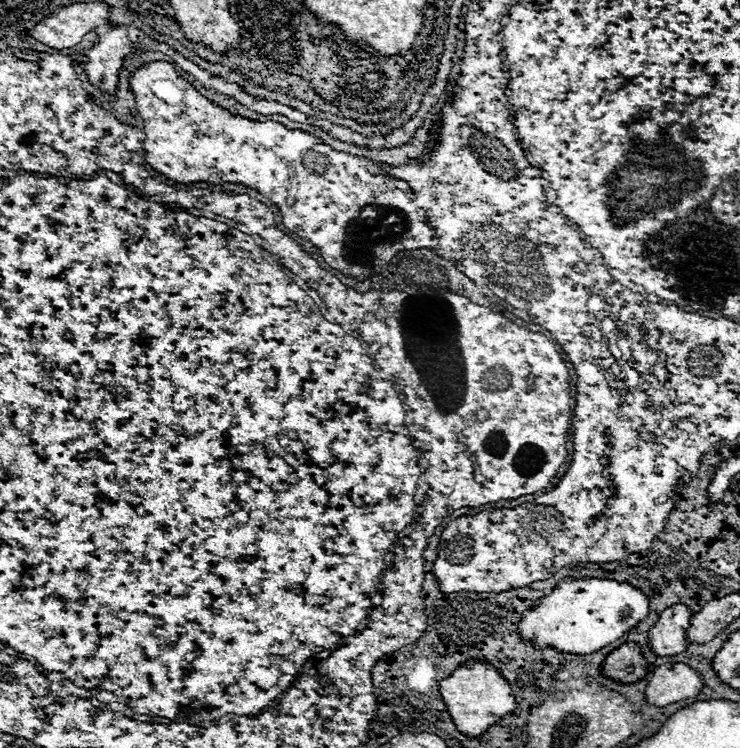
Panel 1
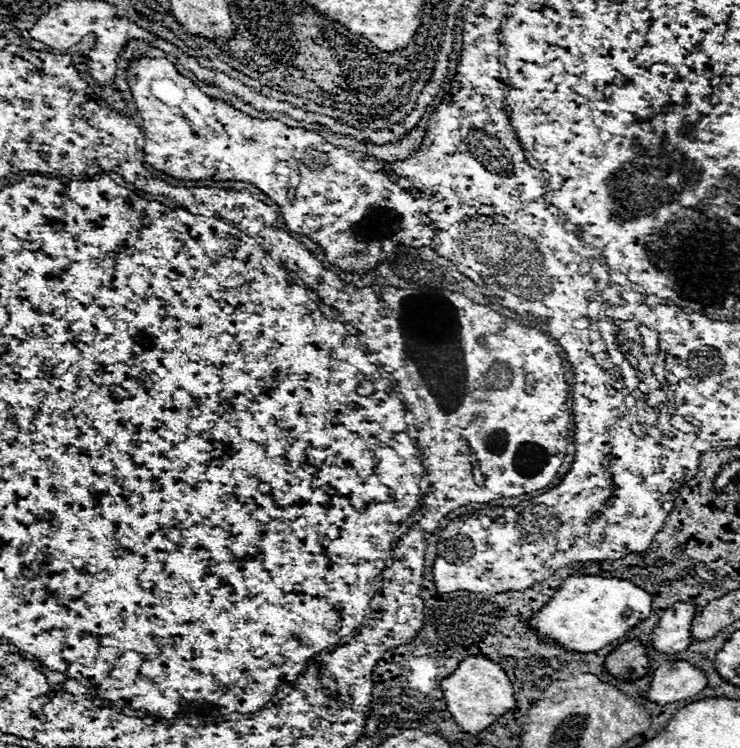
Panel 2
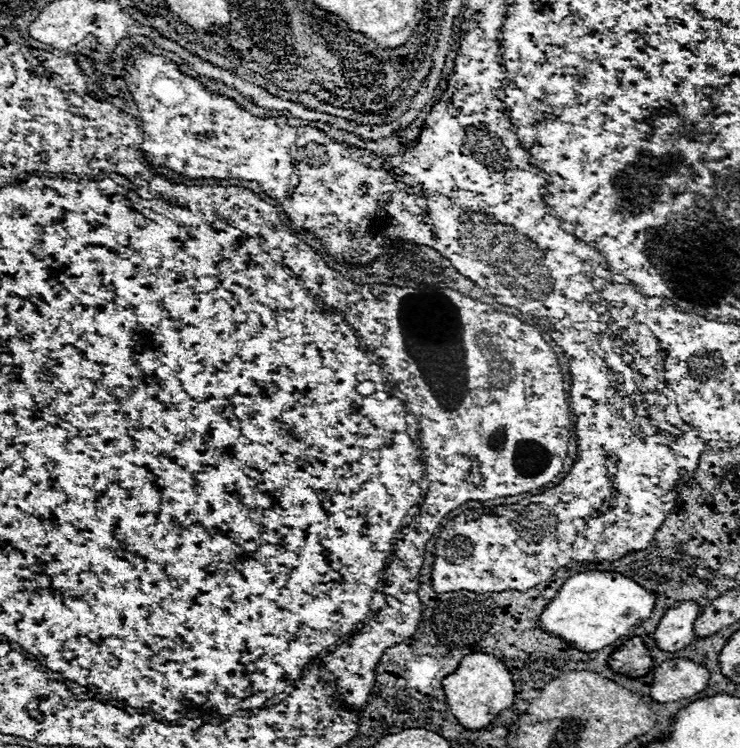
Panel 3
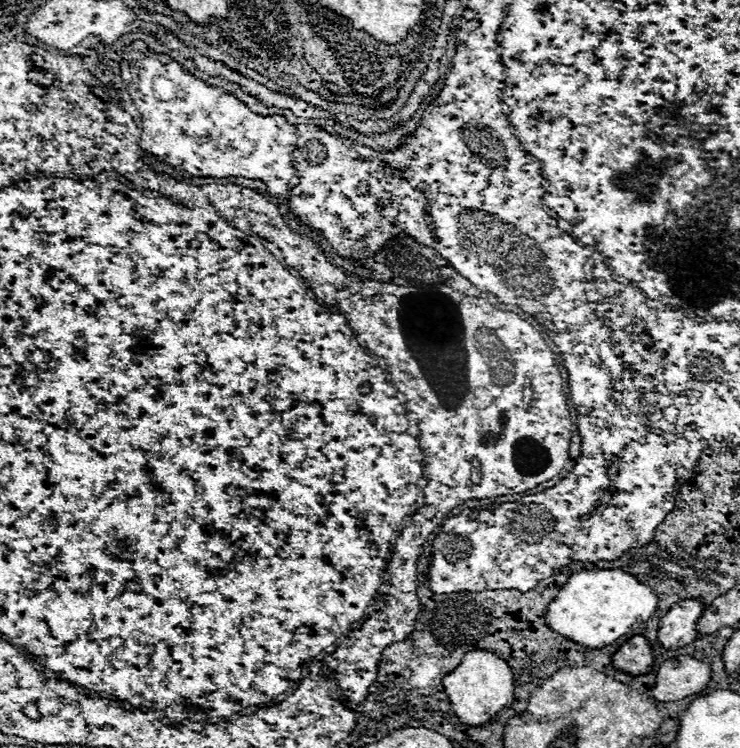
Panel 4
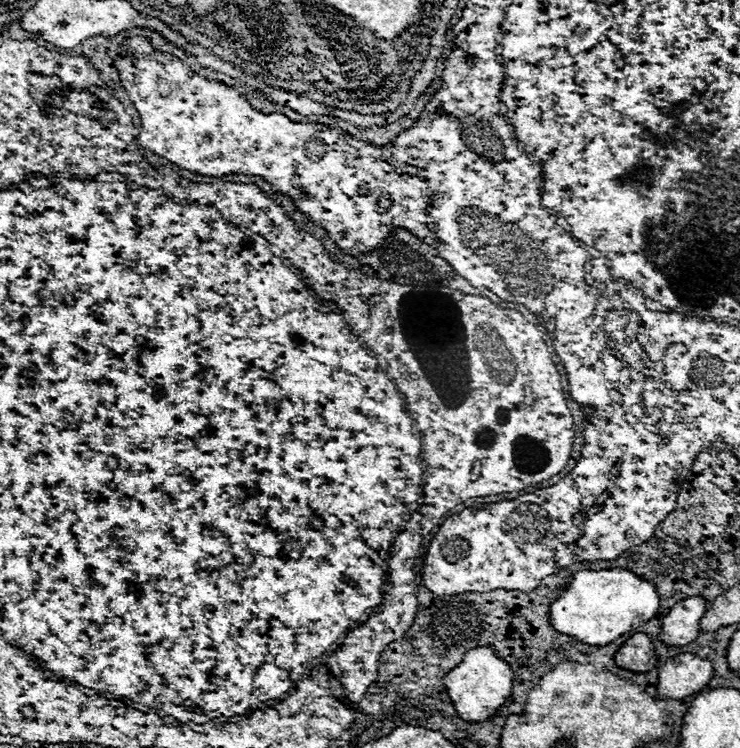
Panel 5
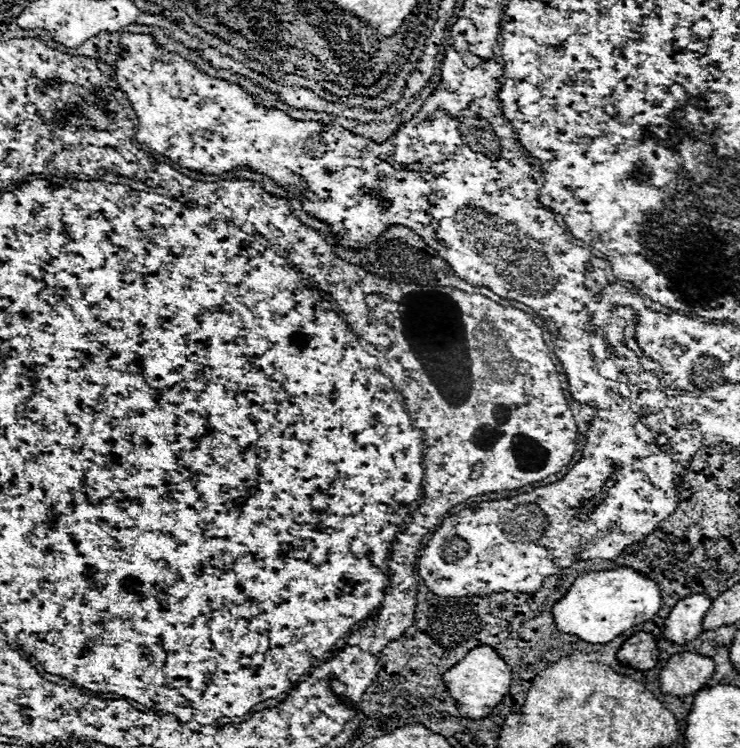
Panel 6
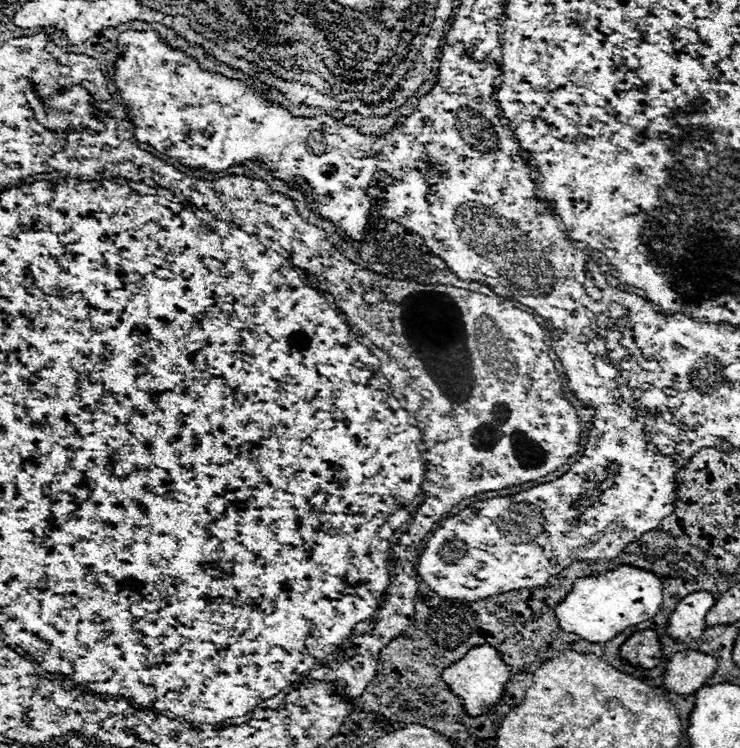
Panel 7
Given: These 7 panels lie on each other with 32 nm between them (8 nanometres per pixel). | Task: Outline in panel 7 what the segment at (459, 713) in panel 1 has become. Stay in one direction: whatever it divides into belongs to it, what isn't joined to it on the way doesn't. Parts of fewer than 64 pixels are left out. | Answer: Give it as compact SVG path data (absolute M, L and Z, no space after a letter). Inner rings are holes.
M490 644L470 648L468 654L462 660L454 662L452 666L448 666L442 672L442 680L450 686L450 690L454 694L458 694L464 700L466 712L474 714L474 716L480 716L480 714L488 712L502 698L504 684L506 684L508 676L510 676L508 666L502 662L498 650L494 646L490 646Z

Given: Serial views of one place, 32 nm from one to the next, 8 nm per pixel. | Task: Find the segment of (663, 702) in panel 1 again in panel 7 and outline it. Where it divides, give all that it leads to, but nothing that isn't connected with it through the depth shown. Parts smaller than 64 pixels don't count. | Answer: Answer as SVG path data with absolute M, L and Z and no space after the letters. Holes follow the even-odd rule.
M696 650L676 652L670 658L668 668L664 672L664 684L670 692L692 694L704 686L706 678L710 678L716 672L716 668L718 662L710 654Z

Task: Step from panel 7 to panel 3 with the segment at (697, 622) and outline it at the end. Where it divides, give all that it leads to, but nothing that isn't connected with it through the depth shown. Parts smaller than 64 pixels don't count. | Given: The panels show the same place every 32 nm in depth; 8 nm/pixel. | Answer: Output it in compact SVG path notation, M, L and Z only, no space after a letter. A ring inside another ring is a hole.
M692 600L676 602L676 606L668 608L666 614L660 618L660 626L656 628L658 648L666 652L676 652L692 644L692 640L696 640L694 622L700 612L702 608Z

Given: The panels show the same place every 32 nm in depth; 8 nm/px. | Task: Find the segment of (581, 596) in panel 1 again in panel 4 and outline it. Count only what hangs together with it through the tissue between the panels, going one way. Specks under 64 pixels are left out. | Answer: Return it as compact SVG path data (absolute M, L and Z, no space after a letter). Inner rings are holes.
M614 568L614 570L582 570L582 572L576 572L570 576L570 580L564 584L560 594L556 596L556 600L548 606L546 624L554 632L558 632L578 644L584 644L586 648L604 648L604 646L616 642L620 636L628 634L634 626L650 620L654 616L656 608L658 608L656 592L650 586L638 582L632 574L618 570L618 568Z

